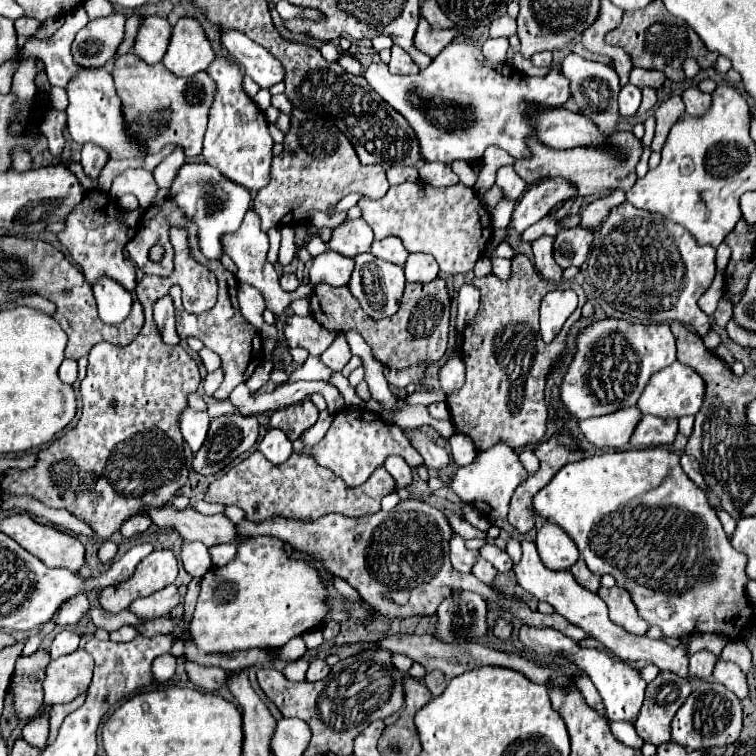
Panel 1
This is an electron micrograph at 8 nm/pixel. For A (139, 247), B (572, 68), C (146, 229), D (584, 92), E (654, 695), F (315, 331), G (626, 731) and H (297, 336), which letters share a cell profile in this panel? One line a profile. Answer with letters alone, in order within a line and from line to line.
A C
B D
E
F H
G

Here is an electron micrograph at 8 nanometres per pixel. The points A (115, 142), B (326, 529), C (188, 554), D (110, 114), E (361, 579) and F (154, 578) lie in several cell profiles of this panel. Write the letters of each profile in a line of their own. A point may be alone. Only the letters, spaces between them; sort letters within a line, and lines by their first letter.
A D
B E
C
F

